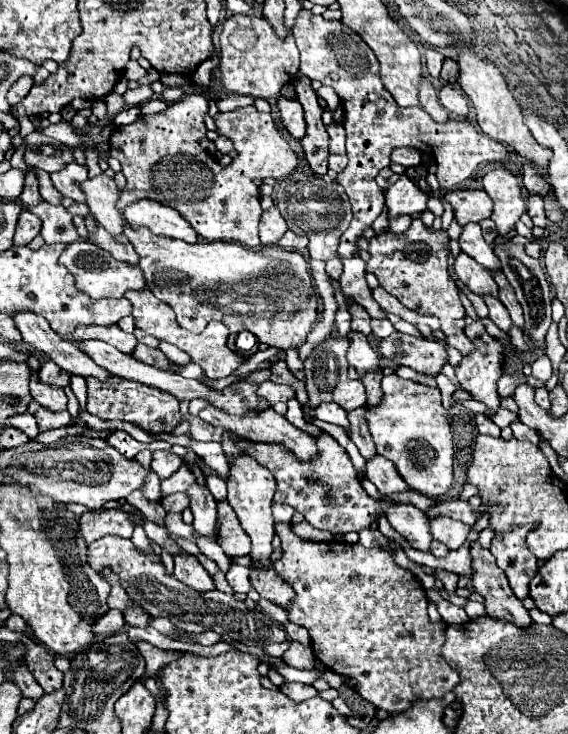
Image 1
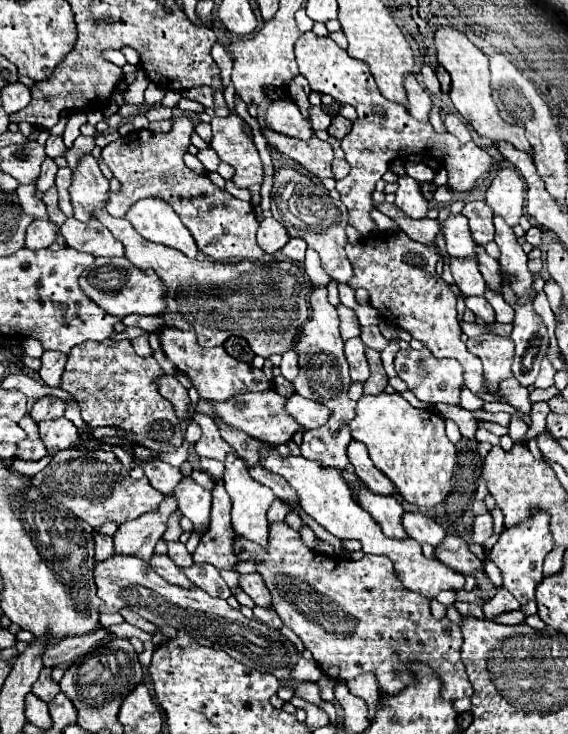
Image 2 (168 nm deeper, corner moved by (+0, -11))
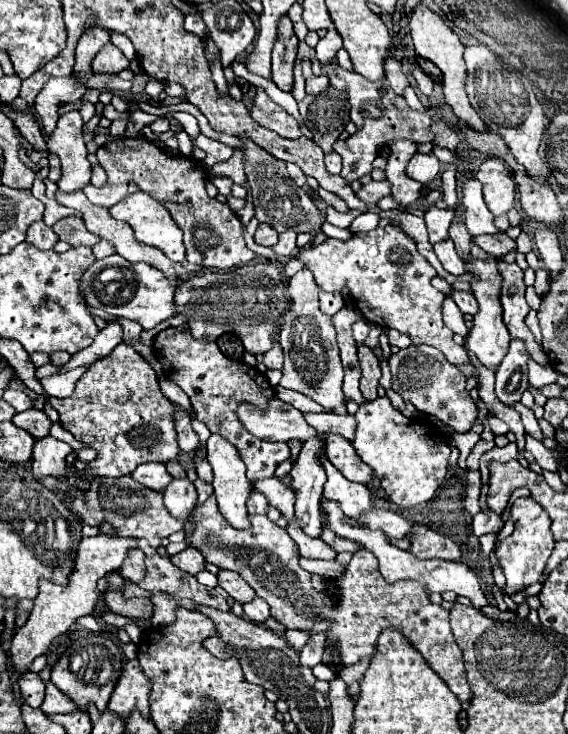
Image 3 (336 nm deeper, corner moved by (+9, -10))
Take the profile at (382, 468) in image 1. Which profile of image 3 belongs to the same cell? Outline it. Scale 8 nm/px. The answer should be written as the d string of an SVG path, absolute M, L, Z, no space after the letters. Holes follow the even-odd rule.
M325 434L325 454L329 462L351 482L369 482L373 470L357 458L357 452L353 450L351 442L337 436L337 434Z

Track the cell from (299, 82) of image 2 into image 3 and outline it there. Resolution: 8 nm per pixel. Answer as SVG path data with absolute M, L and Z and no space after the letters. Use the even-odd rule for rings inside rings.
M285 14L277 24L277 42L273 44L273 82L291 92L293 88L293 64L297 56L297 36L293 32L293 24Z

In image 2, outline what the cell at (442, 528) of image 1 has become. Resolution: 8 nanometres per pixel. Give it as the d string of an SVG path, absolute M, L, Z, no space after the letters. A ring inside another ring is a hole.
M404 513L402 525L410 539L418 543L430 543L432 547L438 547L446 539L446 529L438 525L434 519L422 515L422 513Z

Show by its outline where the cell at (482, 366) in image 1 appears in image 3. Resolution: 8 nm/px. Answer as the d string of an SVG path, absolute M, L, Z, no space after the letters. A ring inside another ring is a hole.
M469 254L469 258L465 258L467 264L467 272L473 274L473 282L471 282L471 290L477 298L479 305L479 314L473 318L473 330L469 332L467 340L465 340L465 348L471 350L479 362L491 370L497 370L501 358L505 356L505 350L509 350L509 330L503 322L503 310L501 306L501 274L497 268L497 260L493 258L475 258Z

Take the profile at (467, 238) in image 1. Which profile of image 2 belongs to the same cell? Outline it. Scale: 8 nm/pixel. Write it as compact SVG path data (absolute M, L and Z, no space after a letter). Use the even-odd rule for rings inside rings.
M450 215L444 223L444 237L446 237L446 247L450 257L466 259L472 257L476 259L476 243L470 235L468 223L464 215Z

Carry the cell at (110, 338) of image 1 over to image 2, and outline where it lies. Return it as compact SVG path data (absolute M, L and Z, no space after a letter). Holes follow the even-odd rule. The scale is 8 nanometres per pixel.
M106 339L100 343L86 341L70 351L66 361L66 371L62 375L62 389L66 389L80 403L82 419L90 427L114 425L114 427L132 431L134 443L140 443L140 445L154 449L154 451L174 451L182 445L184 437L182 437L180 421L174 413L172 403L168 399L164 399L154 385L154 375L160 375L158 371L162 371L162 369L156 363L156 359L154 357L138 357L128 339L124 339L124 341Z

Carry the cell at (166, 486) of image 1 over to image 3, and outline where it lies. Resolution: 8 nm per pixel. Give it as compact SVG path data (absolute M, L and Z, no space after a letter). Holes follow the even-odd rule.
M99 534L99 536L93 536L93 538L83 538L79 542L79 548L77 548L77 560L75 560L75 568L73 572L69 574L69 580L65 586L59 586L59 584L53 584L49 580L41 580L39 582L39 594L35 598L35 608L31 610L31 616L29 620L25 622L23 628L19 628L11 642L11 662L13 662L13 668L19 670L21 674L25 674L29 670L29 664L45 654L51 646L51 642L59 636L59 634L65 634L69 630L69 626L79 618L79 616L85 616L85 614L93 614L99 598L101 598L101 590L97 588L97 580L107 576L109 572L115 572L119 570L119 566L123 564L129 548L135 548L135 538L113 538L113 536L105 536L105 534Z

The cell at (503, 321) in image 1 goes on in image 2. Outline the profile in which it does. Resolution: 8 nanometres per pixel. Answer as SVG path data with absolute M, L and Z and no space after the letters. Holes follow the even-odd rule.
M466 297L466 307L468 307L476 317L480 317L484 323L494 323L494 321L496 321L494 309L492 309L492 305L490 305L484 297Z

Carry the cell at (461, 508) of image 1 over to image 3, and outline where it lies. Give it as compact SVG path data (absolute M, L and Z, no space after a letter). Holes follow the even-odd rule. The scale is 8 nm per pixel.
M491 510L479 512L479 514L473 516L473 532L475 532L475 536L483 536L487 532L495 532L497 534L497 532L501 532L503 524L505 524L503 518L499 514L491 512Z

